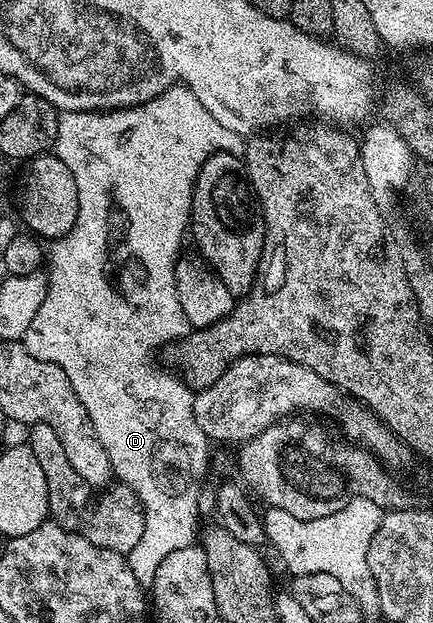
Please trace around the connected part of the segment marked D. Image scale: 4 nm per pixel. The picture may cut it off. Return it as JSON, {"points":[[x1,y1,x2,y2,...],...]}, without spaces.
{"points":[[176,85,167,88,159,96,147,100,138,106,129,106,126,110,67,110,59,117,59,132,57,133,57,144,55,154,59,160,63,160,67,167,74,173,75,185,78,188,78,218,75,220,74,227,71,228,64,238,58,238,48,247,47,250,47,273,49,275,49,287,47,296,43,304,39,304,39,312,35,312,35,320,31,320,31,328,27,328,23,344,31,356,39,356,39,360,47,360,51,364,59,364,63,372,67,372,67,380,71,380,71,388,75,388,75,396,87,408,87,416,91,416,91,424,99,436,99,444,107,448,107,456,111,460,111,468,114,475,125,485,135,492,135,496,141,502,141,508,145,512,145,527,143,536,139,536,139,544,131,548,127,556,127,561,131,572,135,572,135,580,139,580,142,588,149,588,155,580,155,572,159,569,159,564,171,552,176,552,181,548,187,548,194,545,198,537,197,522,199,515,197,513,196,498,203,491,201,481,205,478,205,473,211,470,211,439,203,432,203,428,197,426,195,420,195,408,193,399,194,390,185,382,185,379,176,373,168,374,165,370,141,370,153,358,153,353,162,346,168,347,170,344,182,339,190,333,191,327,187,316,181,307,181,297,177,291,177,281,175,280,175,268,177,259,182,253,181,237,186,237,187,231,191,226,191,215,193,212,193,183,197,181,197,173,201,170,201,165,209,159,212,154,227,153,237,154,242,149,242,135,231,132,231,128,223,128,203,104,186,86]]}

